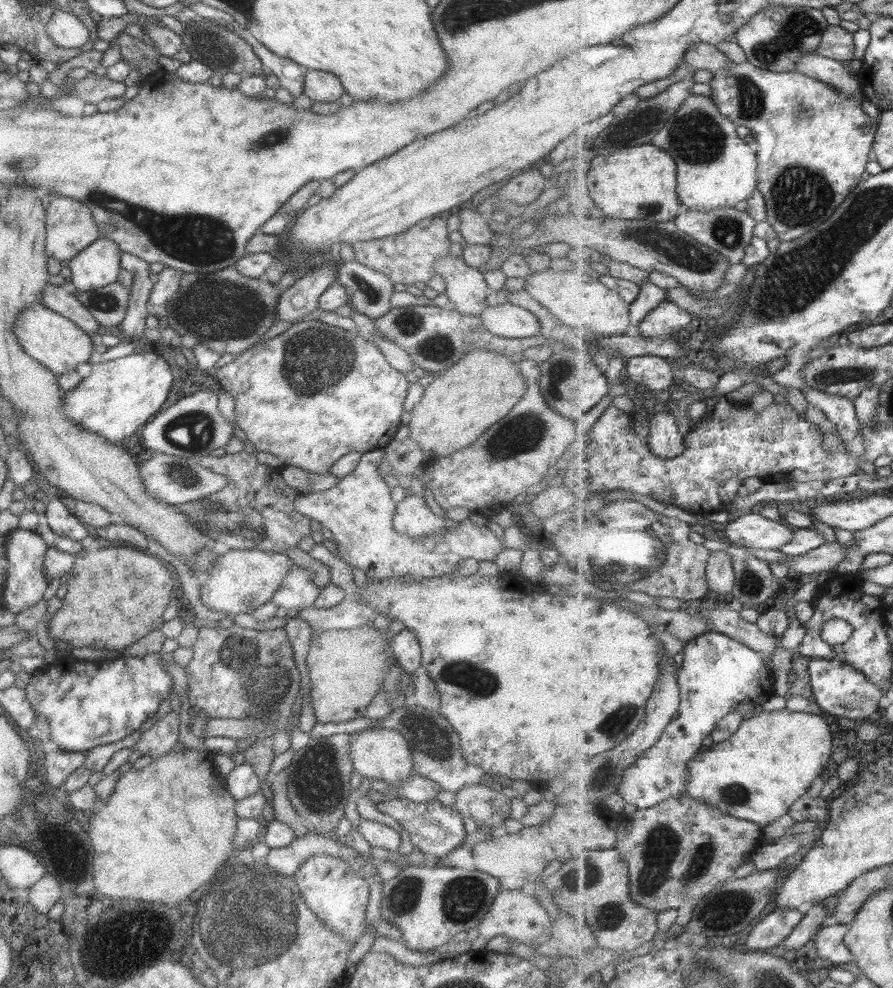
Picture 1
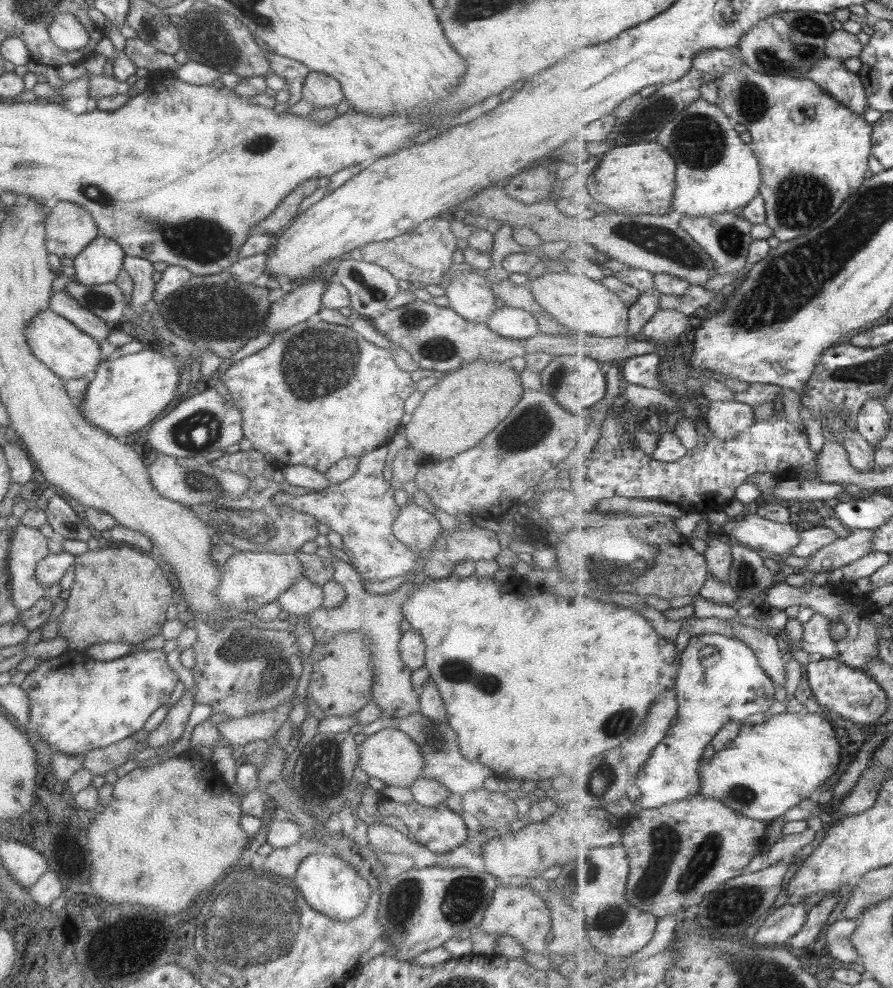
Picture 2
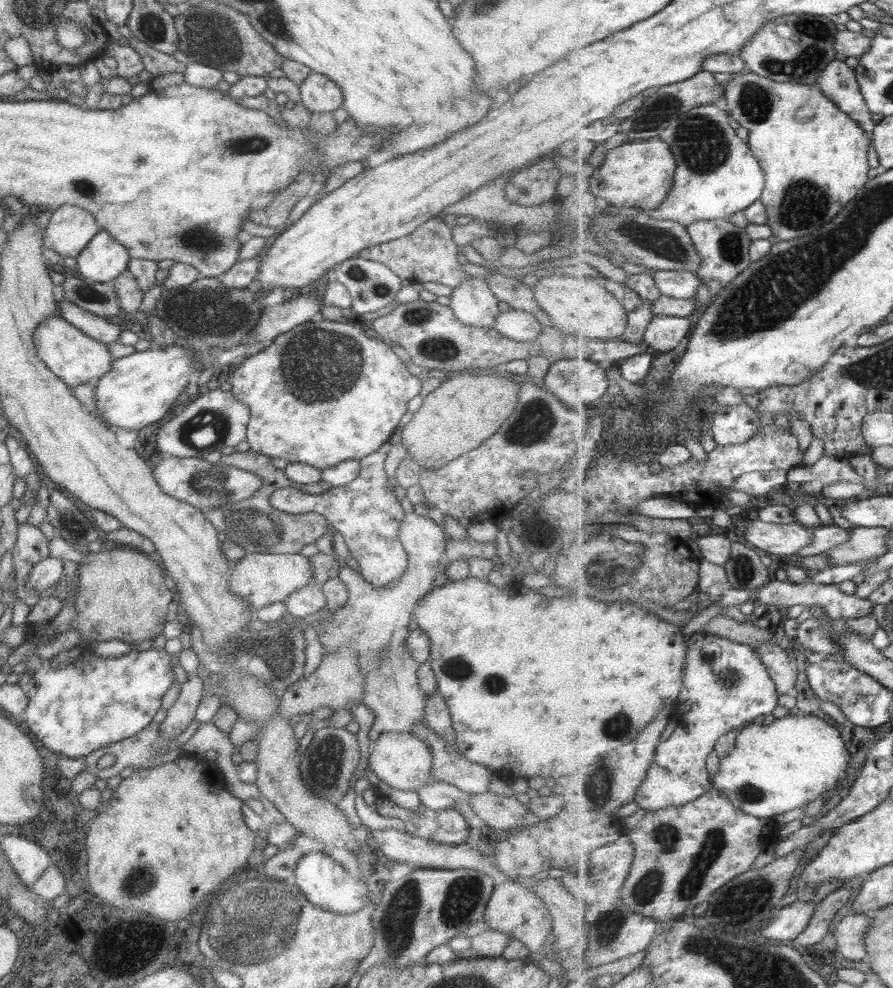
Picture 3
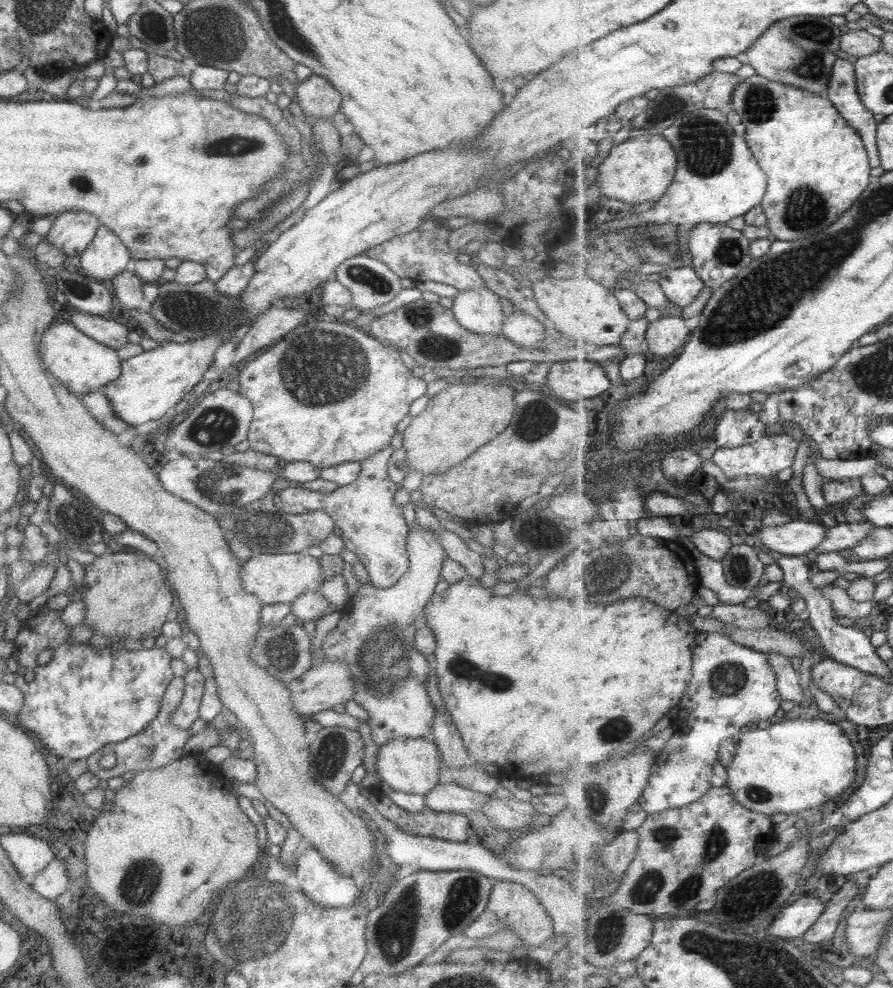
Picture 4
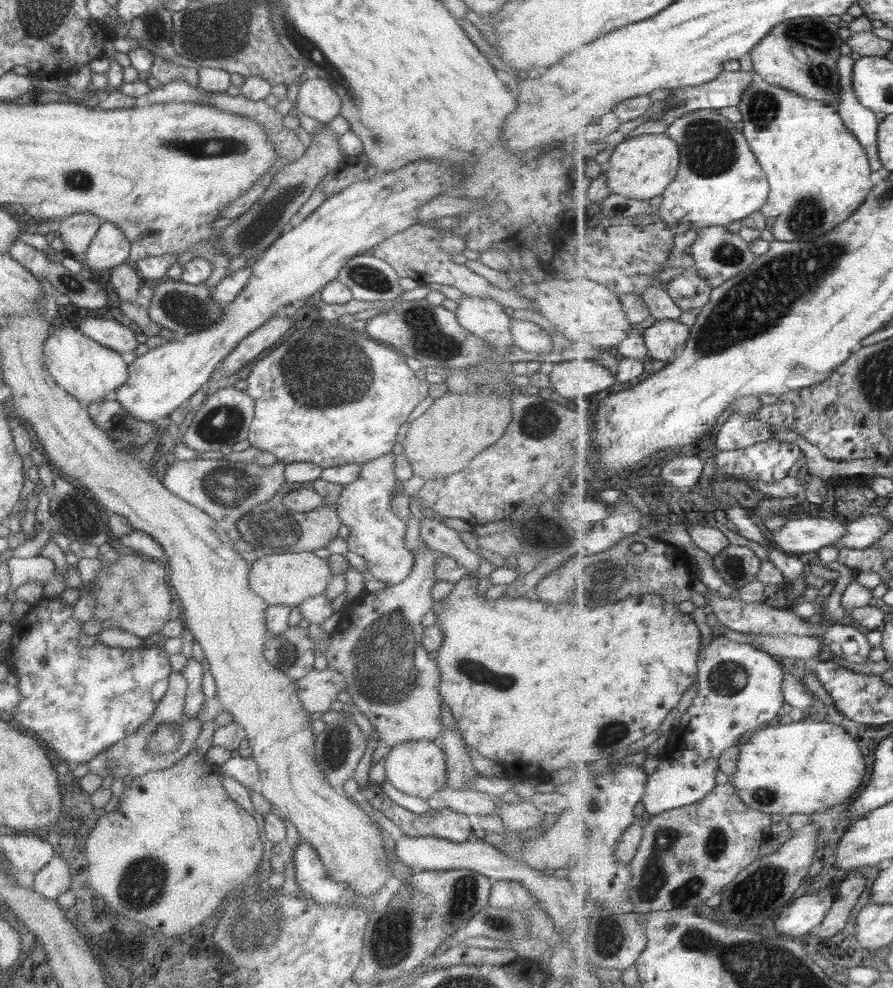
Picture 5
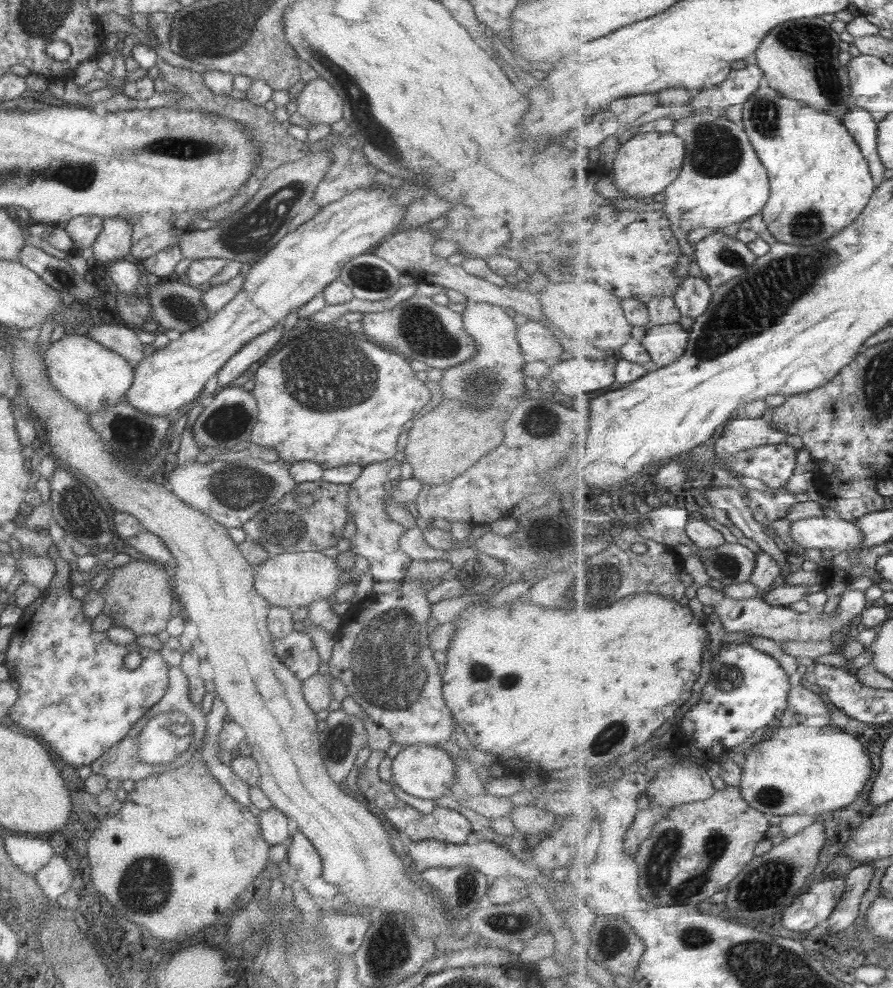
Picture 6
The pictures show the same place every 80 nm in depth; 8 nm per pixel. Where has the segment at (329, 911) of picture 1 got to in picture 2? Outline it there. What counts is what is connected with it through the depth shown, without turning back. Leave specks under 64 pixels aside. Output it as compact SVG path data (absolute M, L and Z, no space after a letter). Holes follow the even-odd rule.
M316 852L308 854L299 862L292 882L313 910L343 922L354 919L365 908L372 890L369 883L359 877L355 869L340 857Z

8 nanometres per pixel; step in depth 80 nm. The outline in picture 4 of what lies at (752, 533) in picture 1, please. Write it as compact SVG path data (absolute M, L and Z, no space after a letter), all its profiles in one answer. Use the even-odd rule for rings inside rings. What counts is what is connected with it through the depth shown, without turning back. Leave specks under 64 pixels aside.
M795 517L783 526L762 525L757 535L769 550L787 556L801 556L821 546L829 529L819 518L810 520Z

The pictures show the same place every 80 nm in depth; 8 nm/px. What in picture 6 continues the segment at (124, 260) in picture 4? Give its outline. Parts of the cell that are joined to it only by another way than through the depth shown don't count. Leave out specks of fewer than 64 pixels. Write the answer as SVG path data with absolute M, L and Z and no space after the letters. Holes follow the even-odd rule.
M109 218L102 222L99 235L91 244L91 251L95 259L94 265L107 265L113 261L123 259L129 253L131 229L123 218Z

